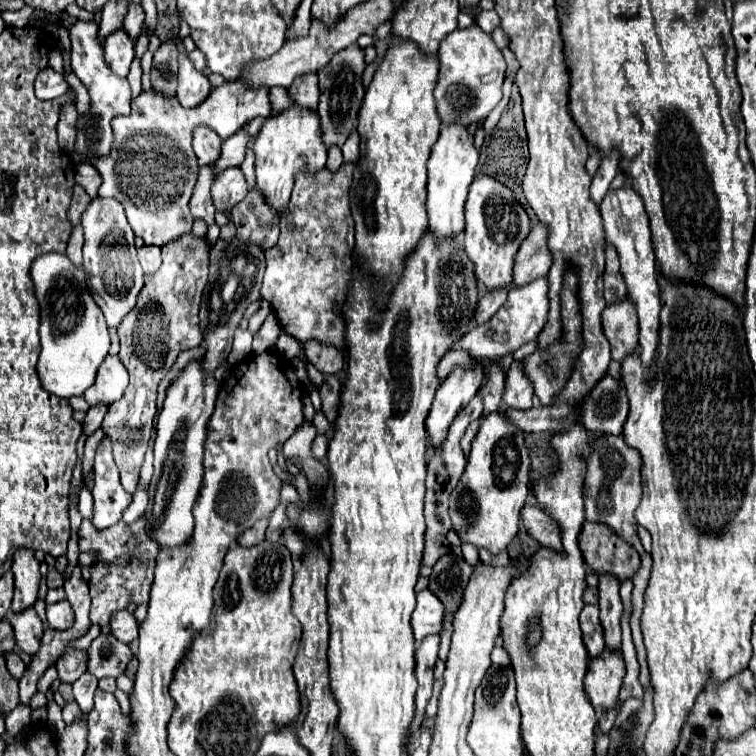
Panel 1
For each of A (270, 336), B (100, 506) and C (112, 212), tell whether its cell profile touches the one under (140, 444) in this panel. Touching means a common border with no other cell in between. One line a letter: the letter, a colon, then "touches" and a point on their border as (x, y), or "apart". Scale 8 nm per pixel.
A: apart
B: touches (117, 466)
C: touches (134, 303)

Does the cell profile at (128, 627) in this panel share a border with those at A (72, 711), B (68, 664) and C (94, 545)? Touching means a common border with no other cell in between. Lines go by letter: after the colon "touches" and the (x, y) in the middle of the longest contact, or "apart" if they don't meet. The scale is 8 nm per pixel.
A: apart
B: apart
C: touches (113, 612)

